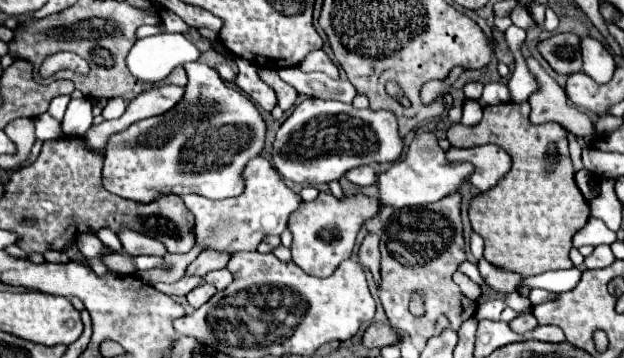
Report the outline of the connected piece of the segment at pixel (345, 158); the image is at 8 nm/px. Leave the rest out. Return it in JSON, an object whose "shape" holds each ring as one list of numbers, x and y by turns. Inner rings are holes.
{"shape":[[306,98,296,106,292,116,280,126,274,142,274,166,292,182,328,184,340,180,348,170,366,164,398,162,404,140,398,134,396,116,388,110,358,110,338,100]]}

